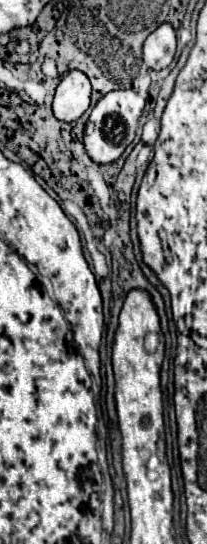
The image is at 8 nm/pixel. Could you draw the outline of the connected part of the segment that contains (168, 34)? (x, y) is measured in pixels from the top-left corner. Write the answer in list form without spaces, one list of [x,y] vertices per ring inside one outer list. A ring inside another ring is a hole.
[[[160,25],[156,31],[148,35],[144,41],[144,65],[152,71],[160,71],[168,67],[176,53],[176,35],[170,25]]]

